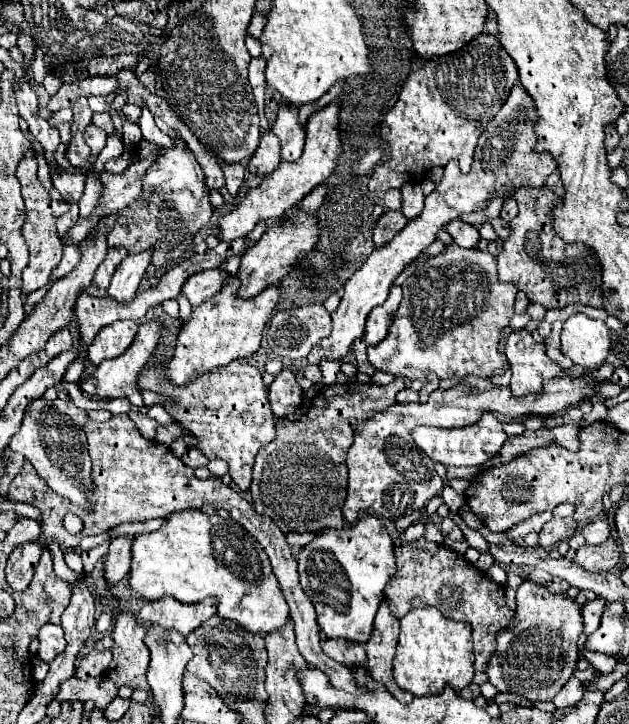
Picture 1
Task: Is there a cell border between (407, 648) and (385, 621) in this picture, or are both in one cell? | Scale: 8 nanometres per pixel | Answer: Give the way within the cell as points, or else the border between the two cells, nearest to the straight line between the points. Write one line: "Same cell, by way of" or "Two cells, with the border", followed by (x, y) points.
Two cells, with the border (400, 619), (400, 634), (396, 652), (392, 659), (393, 678), (399, 685), (399, 688), (410, 692), (415, 697), (415, 700)

